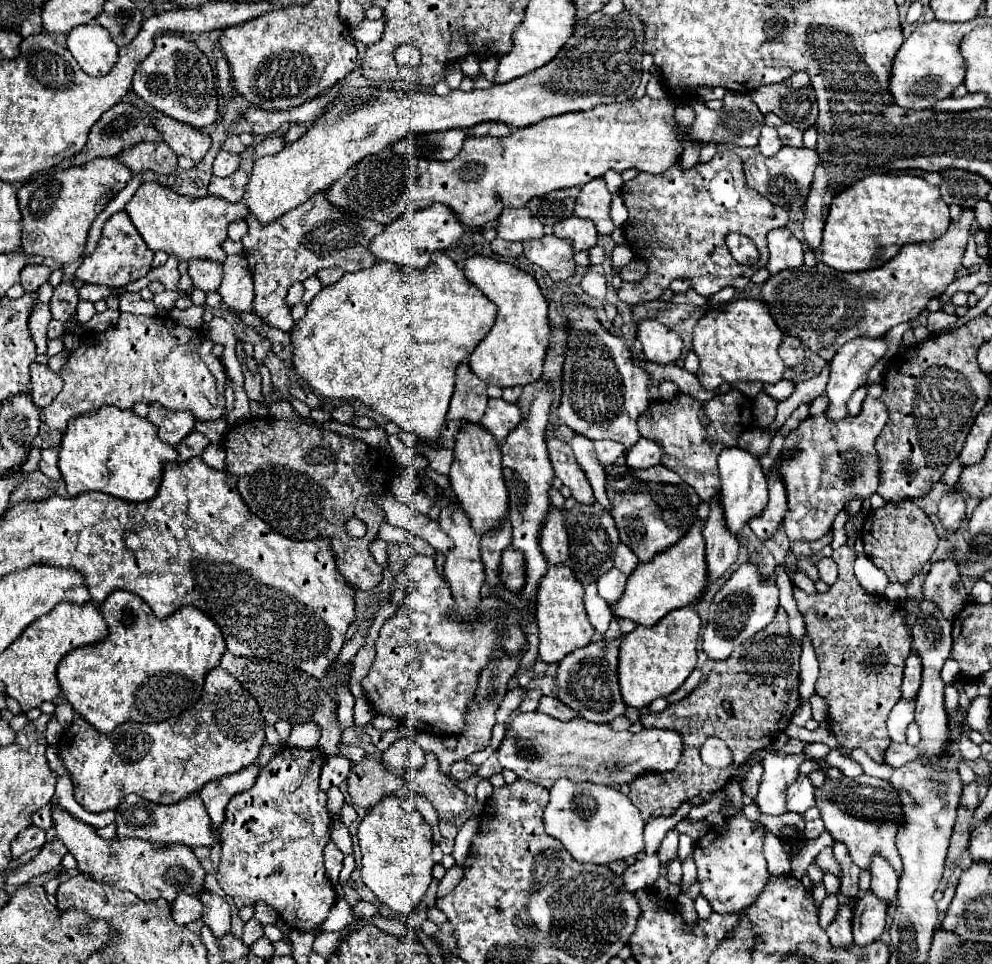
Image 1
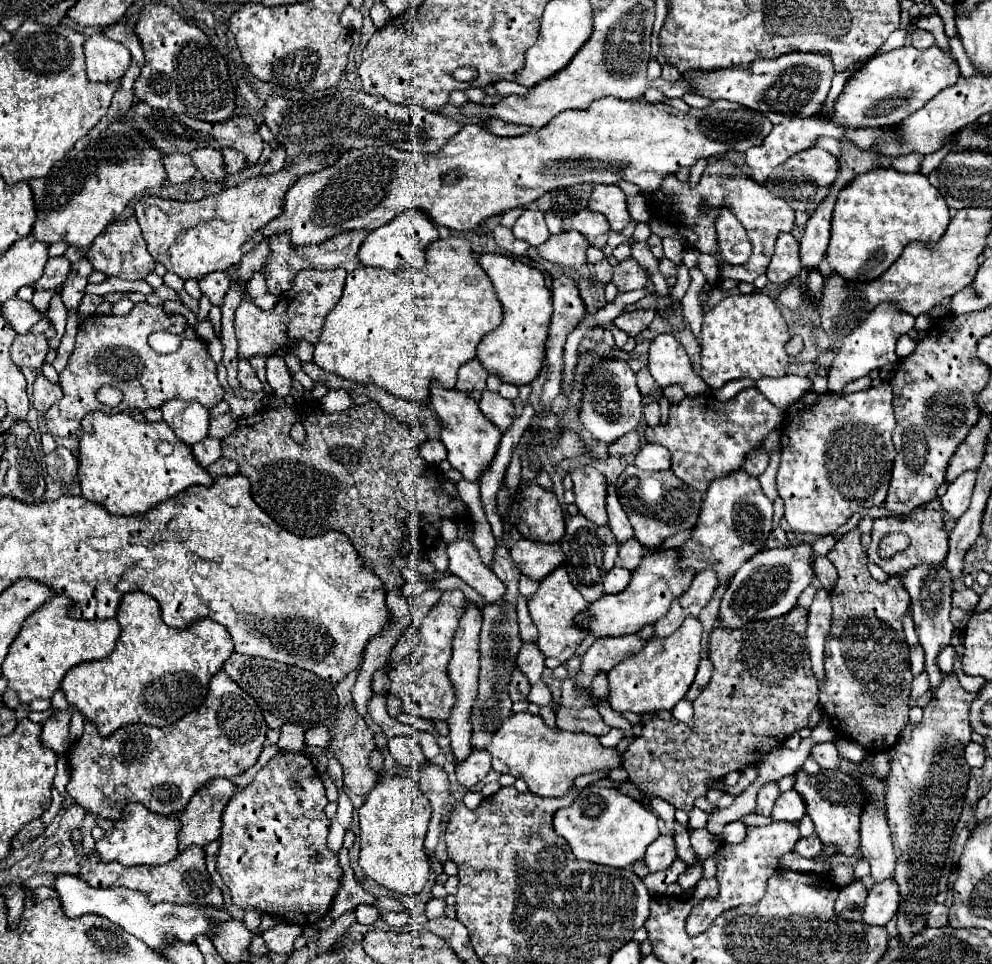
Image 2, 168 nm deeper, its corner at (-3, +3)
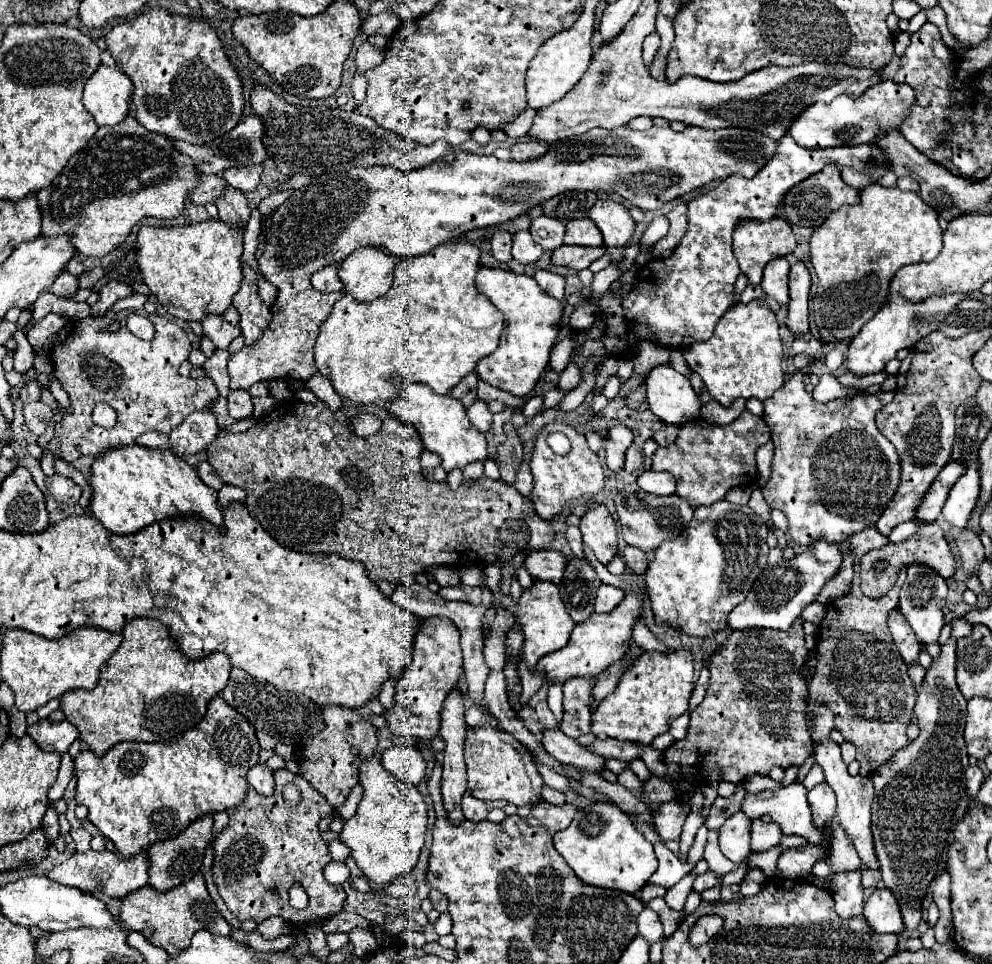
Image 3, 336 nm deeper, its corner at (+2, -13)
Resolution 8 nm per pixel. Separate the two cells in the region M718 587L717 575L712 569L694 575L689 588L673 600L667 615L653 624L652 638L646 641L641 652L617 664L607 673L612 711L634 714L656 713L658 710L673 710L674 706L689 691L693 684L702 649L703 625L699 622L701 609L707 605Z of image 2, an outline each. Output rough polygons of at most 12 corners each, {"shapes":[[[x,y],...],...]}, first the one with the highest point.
{"shapes":[[[712,569],[694,575],[667,615],[653,624],[652,639],[673,634],[698,618],[717,587]],[[703,625],[673,634],[607,673],[612,711],[673,710],[693,684]]]}

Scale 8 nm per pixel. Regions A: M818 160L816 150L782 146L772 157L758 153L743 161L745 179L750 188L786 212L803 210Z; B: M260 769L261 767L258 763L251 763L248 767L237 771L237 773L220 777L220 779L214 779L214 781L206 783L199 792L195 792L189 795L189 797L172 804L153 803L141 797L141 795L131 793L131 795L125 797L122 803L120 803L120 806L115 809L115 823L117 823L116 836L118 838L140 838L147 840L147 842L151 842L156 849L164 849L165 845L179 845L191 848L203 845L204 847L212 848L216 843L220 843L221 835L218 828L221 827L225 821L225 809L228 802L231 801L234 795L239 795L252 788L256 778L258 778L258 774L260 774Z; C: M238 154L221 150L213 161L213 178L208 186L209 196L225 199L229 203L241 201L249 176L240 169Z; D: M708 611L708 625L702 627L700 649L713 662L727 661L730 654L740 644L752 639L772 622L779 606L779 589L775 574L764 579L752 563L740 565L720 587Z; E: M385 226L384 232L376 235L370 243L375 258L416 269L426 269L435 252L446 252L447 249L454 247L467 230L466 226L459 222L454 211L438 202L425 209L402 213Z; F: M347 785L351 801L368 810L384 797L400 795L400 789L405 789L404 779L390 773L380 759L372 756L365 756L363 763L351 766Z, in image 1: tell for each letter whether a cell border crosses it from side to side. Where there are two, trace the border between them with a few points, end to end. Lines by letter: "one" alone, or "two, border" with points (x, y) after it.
A: one
B: two, border (199, 792), (199, 797), (205, 806), (210, 824), (217, 829)
C: two, border (239, 168), (231, 175), (225, 177), (213, 176)
D: one
E: one
F: one

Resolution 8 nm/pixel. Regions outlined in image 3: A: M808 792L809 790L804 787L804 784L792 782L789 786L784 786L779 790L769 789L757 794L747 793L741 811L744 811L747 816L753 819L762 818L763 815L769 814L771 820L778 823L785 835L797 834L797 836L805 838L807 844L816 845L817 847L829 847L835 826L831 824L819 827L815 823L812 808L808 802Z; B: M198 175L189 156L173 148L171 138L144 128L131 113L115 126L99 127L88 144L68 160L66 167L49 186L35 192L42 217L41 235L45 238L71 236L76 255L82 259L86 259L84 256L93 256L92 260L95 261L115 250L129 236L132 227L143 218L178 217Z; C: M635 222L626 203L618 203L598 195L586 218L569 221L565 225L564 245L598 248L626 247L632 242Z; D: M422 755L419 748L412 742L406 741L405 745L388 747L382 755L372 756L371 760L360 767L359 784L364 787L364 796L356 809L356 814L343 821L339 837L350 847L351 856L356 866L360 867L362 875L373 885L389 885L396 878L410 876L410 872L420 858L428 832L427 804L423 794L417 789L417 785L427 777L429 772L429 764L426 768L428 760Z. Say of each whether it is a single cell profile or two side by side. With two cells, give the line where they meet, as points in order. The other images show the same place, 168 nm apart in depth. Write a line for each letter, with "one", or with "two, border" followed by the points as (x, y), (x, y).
A: one
B: one
C: two, border (587, 217), (599, 230), (604, 245)
D: two, border (381, 755), (381, 765), (389, 773), (392, 773), (398, 779), (408, 784), (416, 786)

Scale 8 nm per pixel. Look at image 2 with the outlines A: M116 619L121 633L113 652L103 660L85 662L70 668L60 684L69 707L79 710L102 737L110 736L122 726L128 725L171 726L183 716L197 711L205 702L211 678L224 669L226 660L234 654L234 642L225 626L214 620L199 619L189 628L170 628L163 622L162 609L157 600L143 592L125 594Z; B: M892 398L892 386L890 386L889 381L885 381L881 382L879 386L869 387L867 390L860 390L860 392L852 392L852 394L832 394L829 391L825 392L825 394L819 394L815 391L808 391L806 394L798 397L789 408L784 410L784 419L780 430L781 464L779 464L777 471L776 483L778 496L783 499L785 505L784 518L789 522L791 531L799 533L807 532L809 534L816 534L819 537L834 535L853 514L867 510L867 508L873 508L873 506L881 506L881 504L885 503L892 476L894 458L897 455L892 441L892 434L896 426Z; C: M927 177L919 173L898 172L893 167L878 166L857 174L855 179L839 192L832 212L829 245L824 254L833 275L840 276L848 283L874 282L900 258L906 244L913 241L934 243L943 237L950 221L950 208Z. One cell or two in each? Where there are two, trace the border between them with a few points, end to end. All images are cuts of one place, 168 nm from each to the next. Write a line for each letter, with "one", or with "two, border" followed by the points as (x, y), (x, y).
A: one
B: one
C: one

